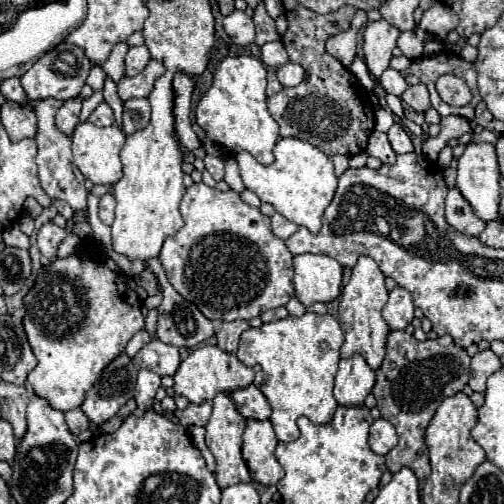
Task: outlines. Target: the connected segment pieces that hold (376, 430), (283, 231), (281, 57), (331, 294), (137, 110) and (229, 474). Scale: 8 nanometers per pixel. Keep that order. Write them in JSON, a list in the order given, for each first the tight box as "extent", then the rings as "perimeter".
[{"extent":[369,418,397,456],"perimeter":[[[383,418],[375,420],[371,424],[371,432],[369,432],[369,446],[371,446],[371,450],[375,454],[385,456],[391,448],[395,448],[395,444],[397,444],[395,428],[387,420],[383,420]]]},{"extent":[271,214,299,240],"perimeter":[[[273,214],[273,218],[271,218],[271,224],[273,224],[273,234],[277,236],[277,238],[281,238],[281,240],[287,240],[291,234],[295,234],[297,230],[299,230],[299,226],[297,224],[293,224],[293,222],[289,222],[287,218],[283,218],[281,214]]]},{"extent":[261,40,289,68],"perimeter":[[[273,40],[273,42],[263,44],[263,46],[261,46],[261,52],[263,52],[263,54],[261,54],[261,60],[263,60],[267,66],[271,66],[271,68],[279,68],[279,66],[283,66],[283,64],[289,62],[287,52],[285,52],[281,40]]]},{"extent":[293,254,343,306],"perimeter":[[[323,254],[293,256],[295,296],[303,306],[331,302],[341,294],[343,268],[337,260]]]},{"extent":[123,98,149,134],"perimeter":[[[133,98],[123,104],[123,130],[125,134],[133,134],[135,130],[141,130],[149,122],[149,102],[147,98]]]},{"extent":[205,394,251,488],"perimeter":[[[217,394],[213,398],[213,414],[207,422],[207,434],[205,434],[205,444],[207,448],[213,452],[215,460],[217,460],[217,470],[215,470],[215,478],[217,484],[221,488],[227,488],[231,484],[239,484],[239,482],[251,482],[251,474],[249,468],[241,456],[241,436],[245,430],[245,418],[237,412],[235,404],[231,402],[231,398],[227,394]]]}]

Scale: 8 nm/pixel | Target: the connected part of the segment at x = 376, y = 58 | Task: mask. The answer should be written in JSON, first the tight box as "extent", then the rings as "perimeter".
{"extent":[363,20,401,78],"perimeter":[[[387,20],[369,22],[363,32],[363,56],[369,66],[369,72],[379,78],[387,68],[391,60],[391,52],[397,44],[397,36],[401,32],[391,26]]]}

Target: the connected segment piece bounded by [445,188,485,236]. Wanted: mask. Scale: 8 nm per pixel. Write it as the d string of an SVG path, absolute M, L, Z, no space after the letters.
M451 188L447 194L445 218L447 218L449 226L453 226L455 230L459 230L461 234L467 234L467 236L479 236L485 228L485 222L473 214L471 206L465 202L465 198L461 196L461 192L457 188Z

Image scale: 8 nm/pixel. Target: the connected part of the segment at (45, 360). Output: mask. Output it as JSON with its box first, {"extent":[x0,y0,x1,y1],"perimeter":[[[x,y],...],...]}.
{"extent":[23,242,145,412],"perimeter":[[[83,242],[71,256],[55,258],[51,264],[43,266],[33,288],[25,294],[23,326],[33,354],[37,356],[37,366],[29,372],[27,382],[33,386],[37,396],[47,398],[53,408],[67,412],[83,404],[85,392],[99,380],[103,368],[125,350],[127,342],[139,330],[145,328],[145,316],[141,312],[141,298],[129,286],[127,276],[111,270],[101,260],[93,242]]]}

